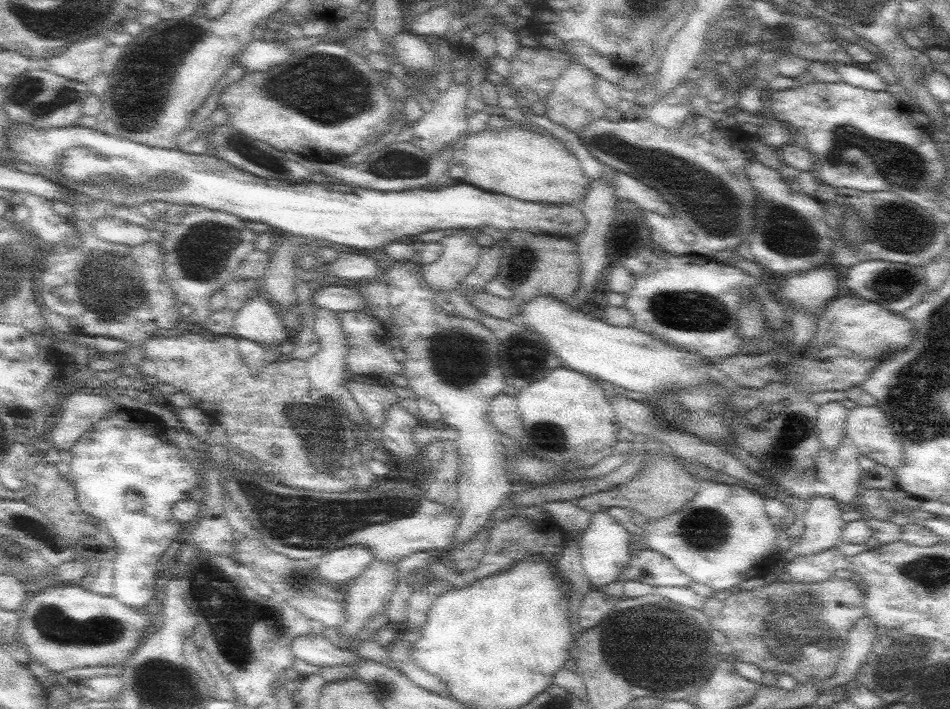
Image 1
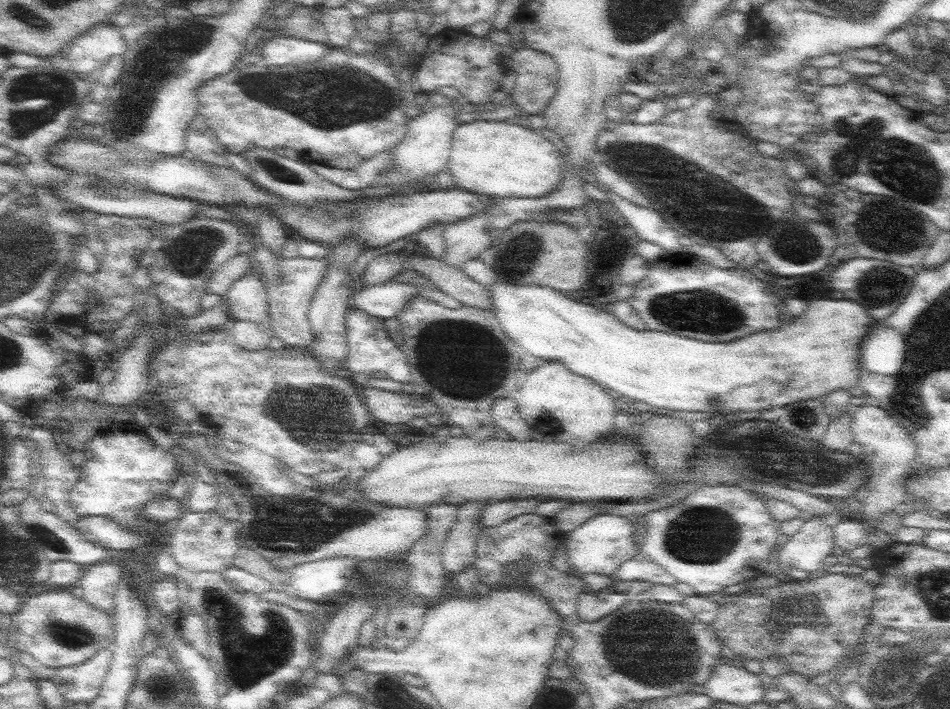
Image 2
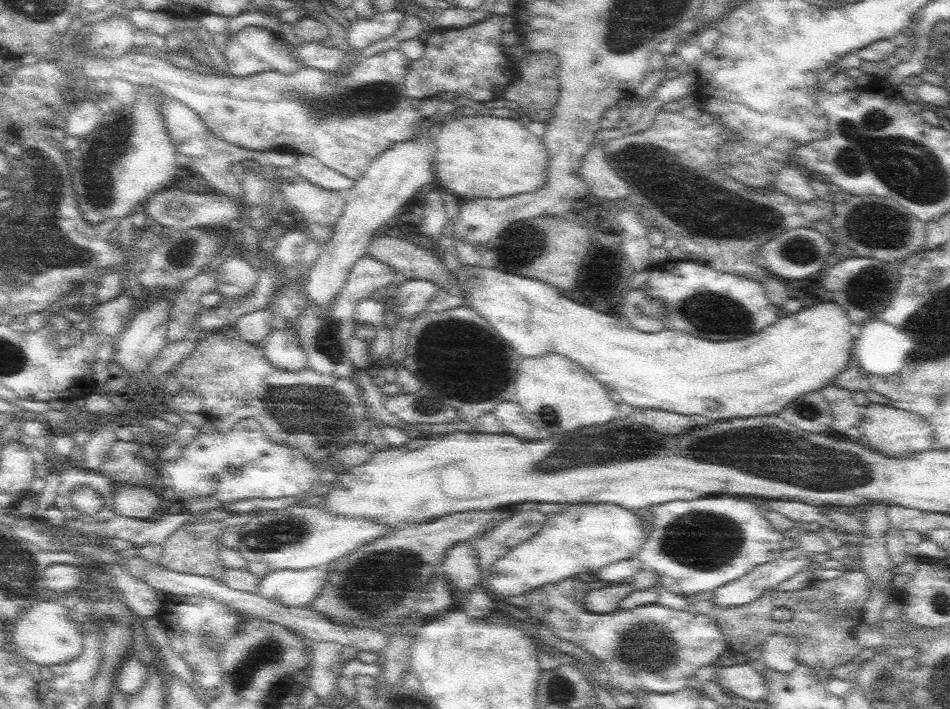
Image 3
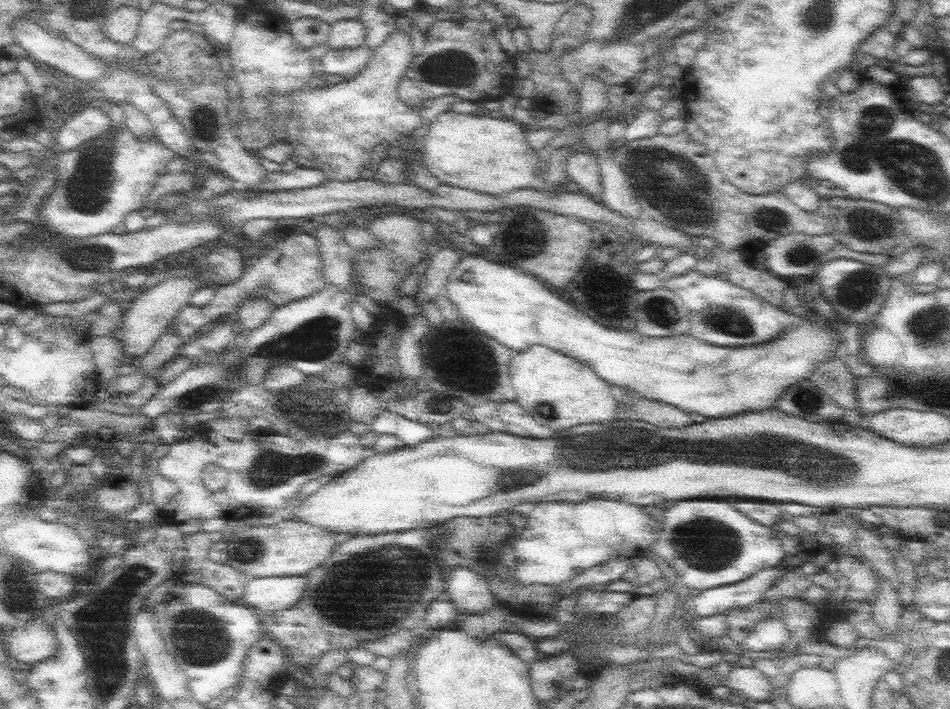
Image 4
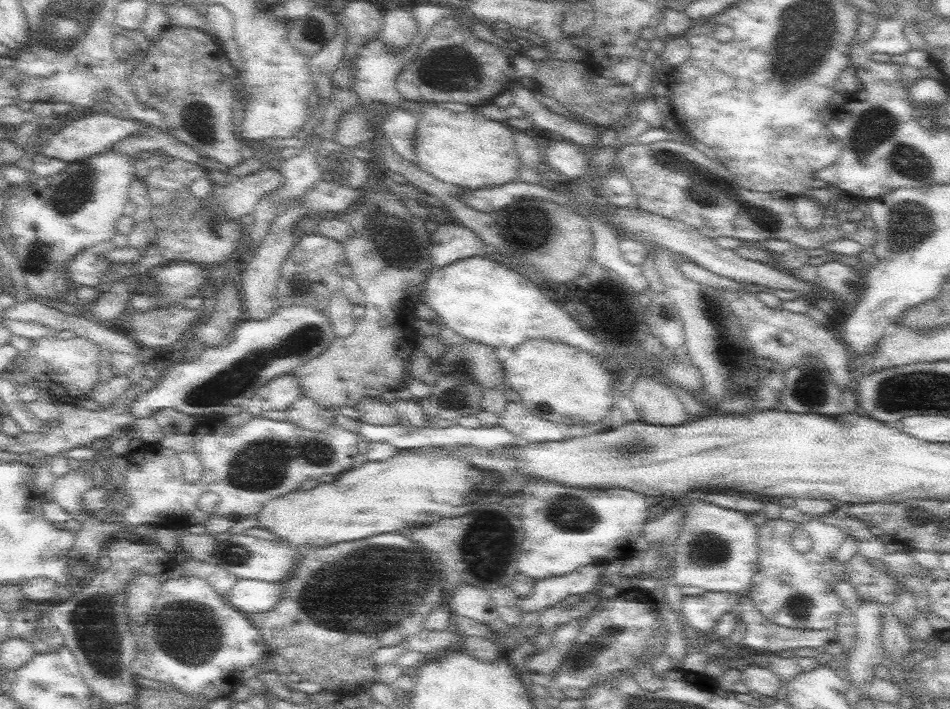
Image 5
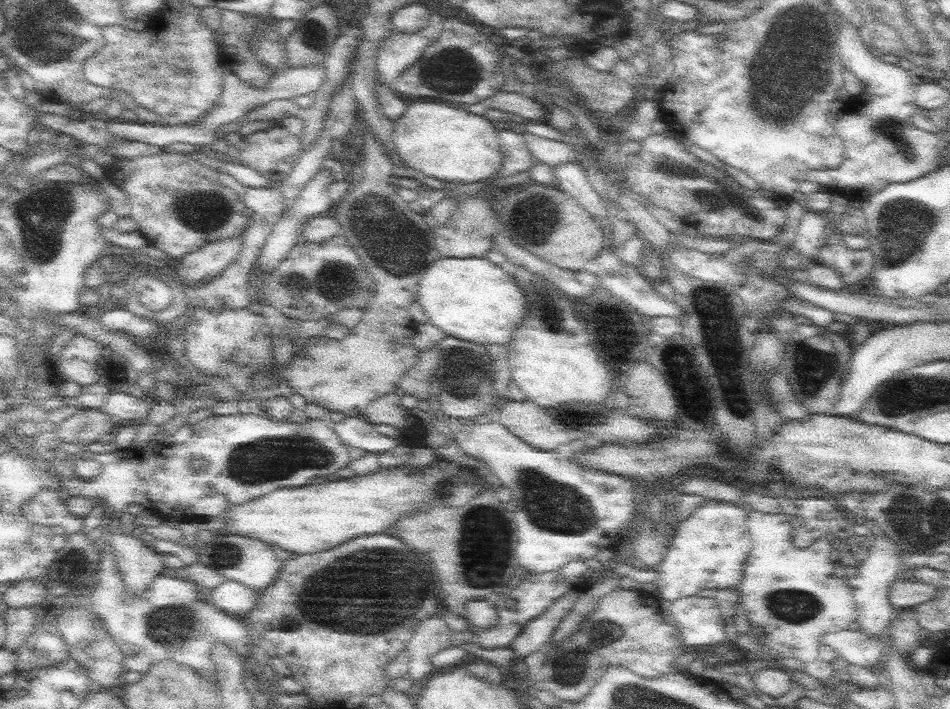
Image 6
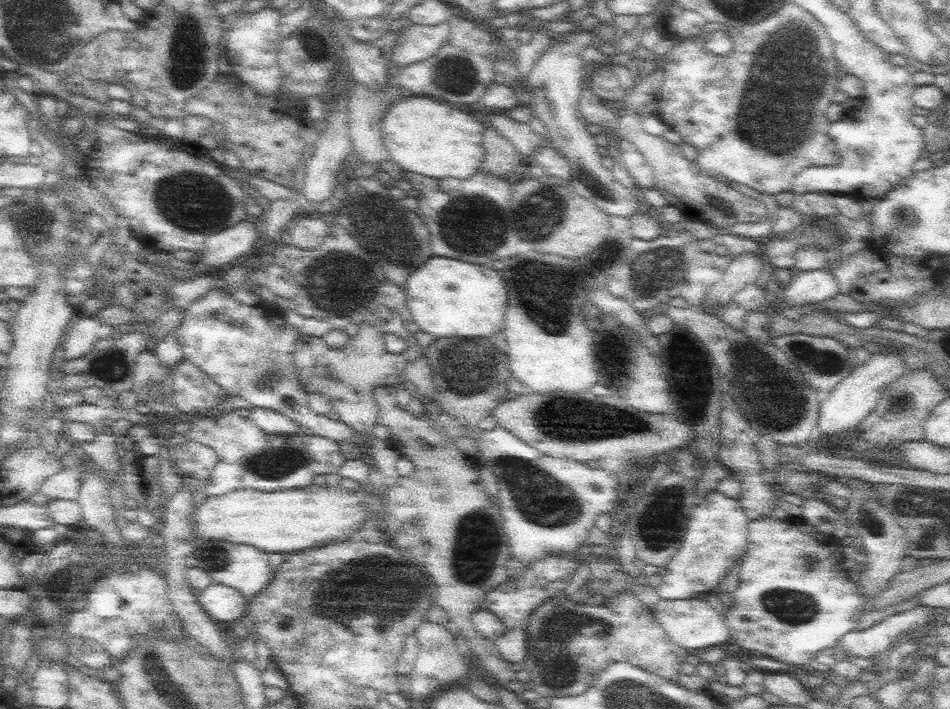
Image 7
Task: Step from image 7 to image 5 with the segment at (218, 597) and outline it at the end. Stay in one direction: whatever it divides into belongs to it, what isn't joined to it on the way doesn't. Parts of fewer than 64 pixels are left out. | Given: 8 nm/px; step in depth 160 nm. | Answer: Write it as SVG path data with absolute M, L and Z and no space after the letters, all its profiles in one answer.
M239 579L226 594L226 600L246 615L266 613L281 602L285 588L282 582L269 583L265 580Z

